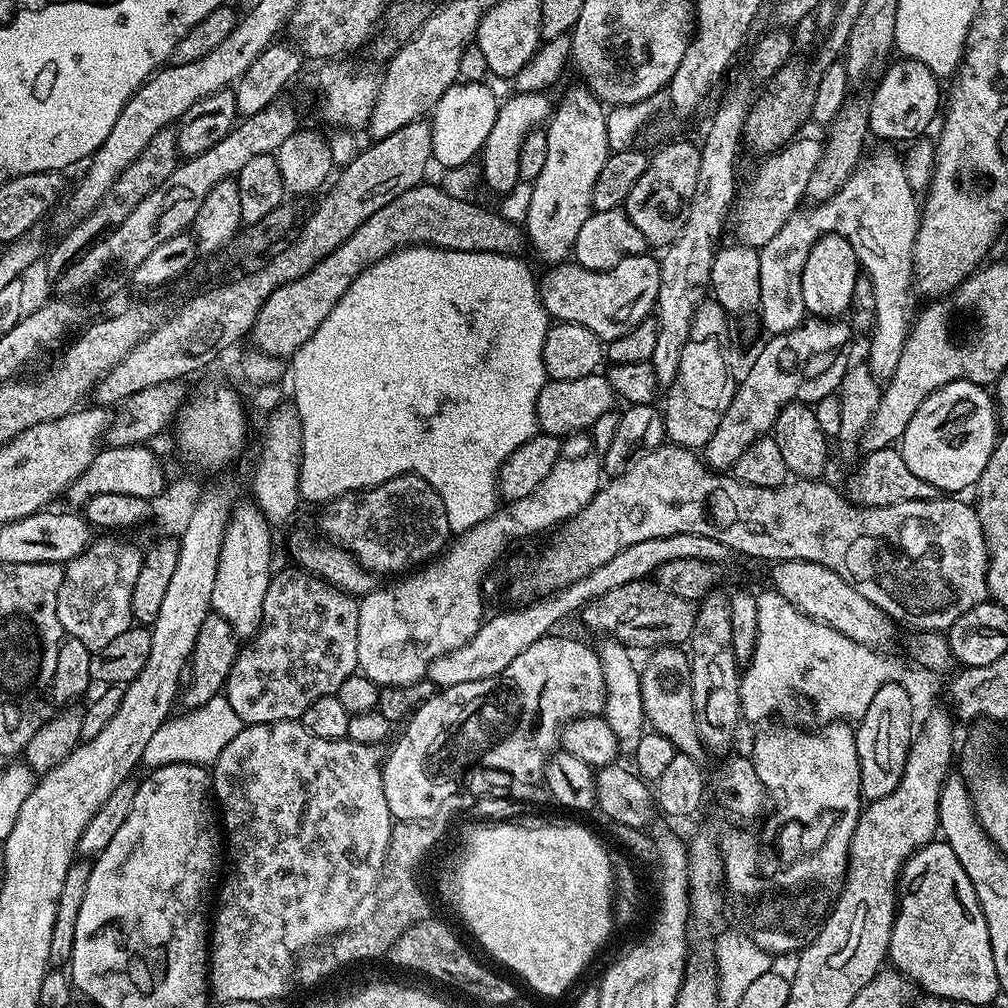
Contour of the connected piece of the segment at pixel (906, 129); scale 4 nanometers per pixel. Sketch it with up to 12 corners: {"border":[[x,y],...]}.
{"border":[[903,57],[868,98],[875,138],[921,137],[942,104],[939,79]]}

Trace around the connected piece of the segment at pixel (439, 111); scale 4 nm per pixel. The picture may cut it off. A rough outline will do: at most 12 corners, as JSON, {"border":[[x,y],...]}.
{"border":[[457,81],[430,114],[433,161],[471,163],[500,105],[483,81]]}

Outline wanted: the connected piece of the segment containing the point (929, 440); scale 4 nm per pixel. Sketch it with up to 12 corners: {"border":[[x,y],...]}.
{"border":[[955,380],[930,394],[898,447],[941,493],[980,480],[996,402]]}

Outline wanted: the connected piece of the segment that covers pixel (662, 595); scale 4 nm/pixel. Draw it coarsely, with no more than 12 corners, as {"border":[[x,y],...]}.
{"border":[[651,579],[602,594],[592,624],[625,646],[684,646],[697,605]]}

